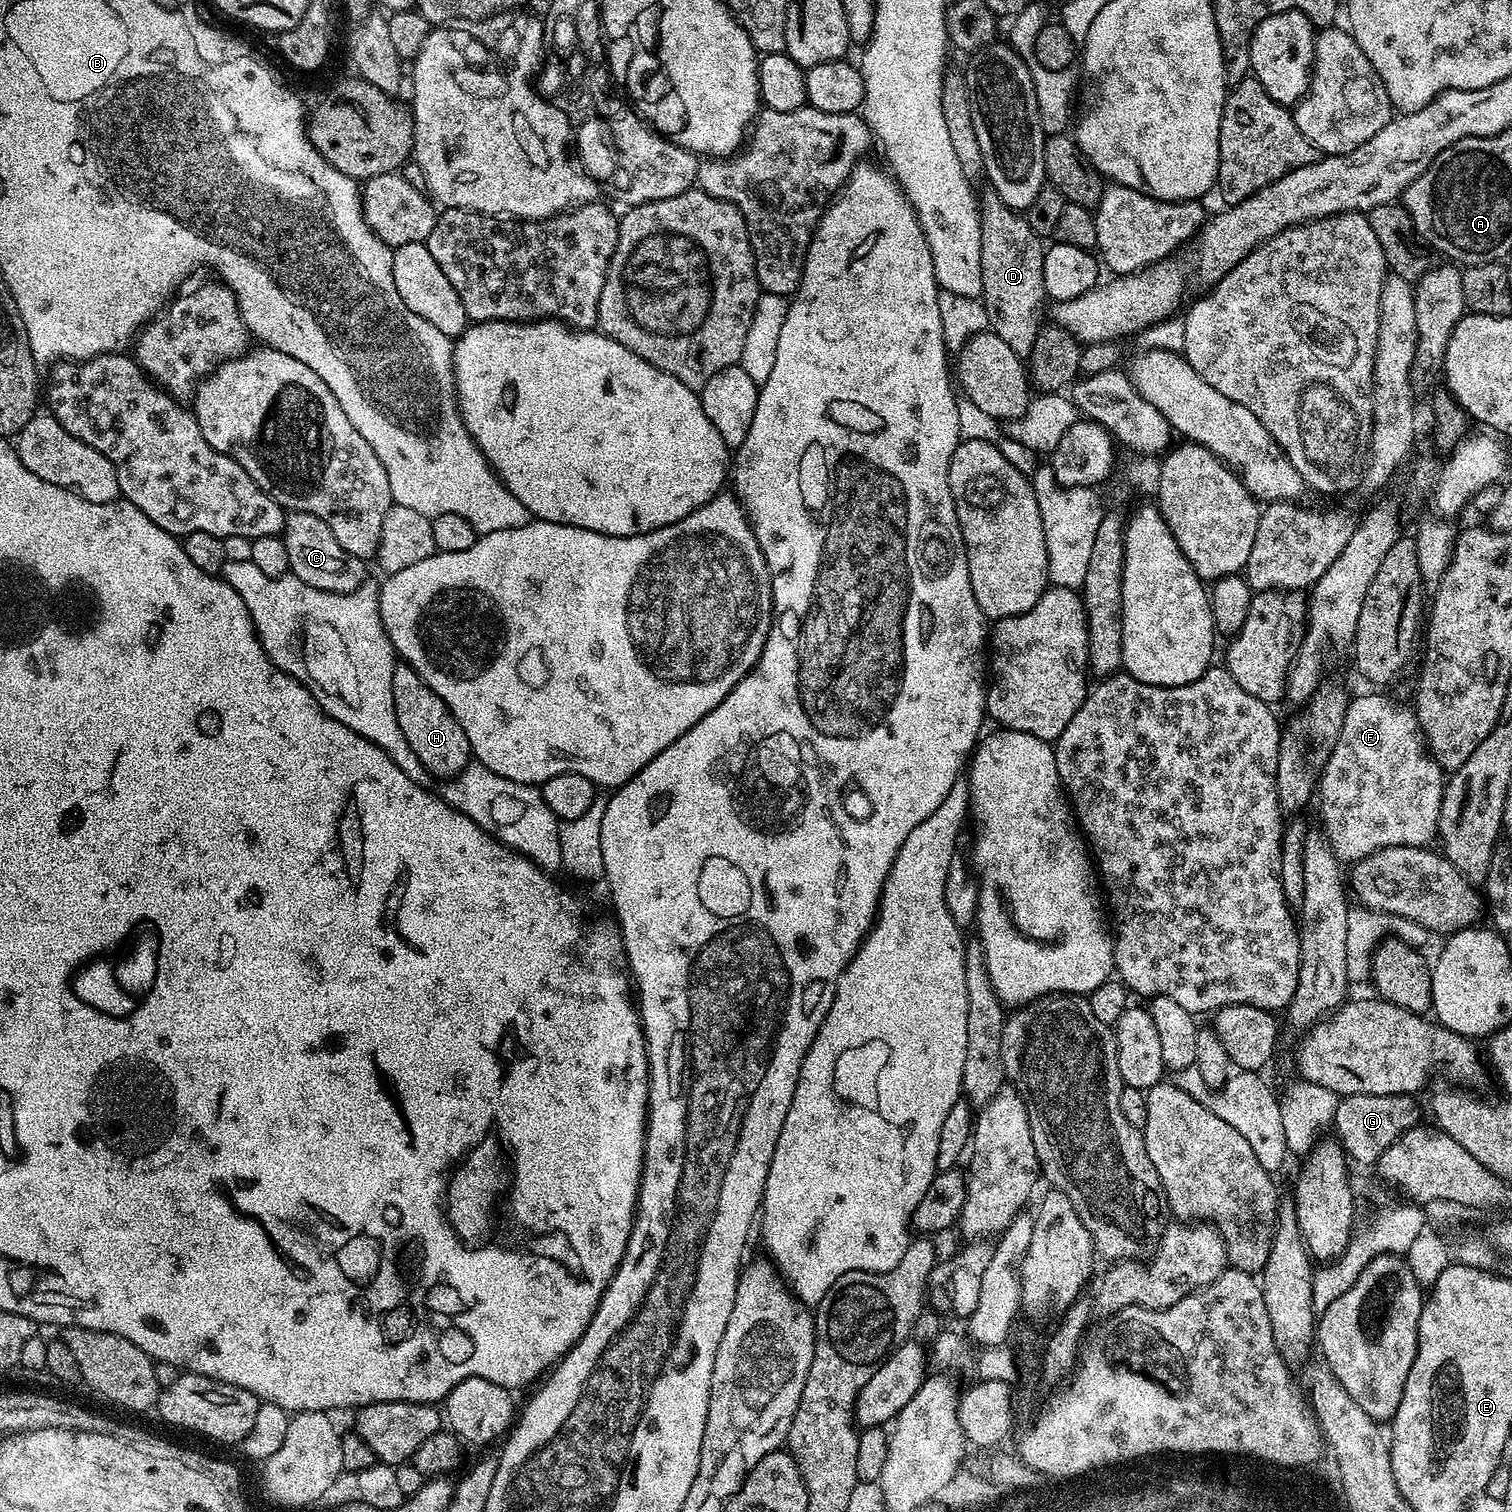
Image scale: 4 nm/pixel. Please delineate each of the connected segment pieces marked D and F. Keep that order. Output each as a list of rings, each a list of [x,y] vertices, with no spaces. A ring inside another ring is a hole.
[[[995,190],[979,193],[980,253],[982,254],[982,301],[988,315],[988,328],[1014,354],[1031,357],[1041,321],[1036,321],[1036,311],[1046,300],[1044,291],[1044,254],[1046,244],[1030,230],[1027,219],[1017,209],[1006,206]]]
[[[1360,696],[1357,700],[1356,697],[1349,699],[1341,732],[1338,734],[1335,743],[1331,745],[1330,751],[1332,753],[1329,754],[1328,761],[1324,764],[1324,773],[1320,776],[1320,784],[1318,780],[1318,798],[1320,794],[1320,820],[1324,823],[1322,835],[1332,847],[1332,854],[1337,860],[1355,862],[1383,848],[1393,848],[1403,844],[1411,848],[1422,848],[1431,845],[1431,840],[1433,843],[1440,826],[1440,807],[1444,797],[1446,772],[1426,751],[1420,734],[1420,723],[1416,720],[1415,711],[1411,707],[1403,708],[1402,705],[1395,704],[1394,701],[1387,700],[1384,696]]]

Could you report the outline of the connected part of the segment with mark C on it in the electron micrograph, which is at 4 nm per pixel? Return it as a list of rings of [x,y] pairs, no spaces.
[[[289,511],[284,518],[282,535],[286,551],[290,553],[291,575],[297,576],[302,582],[327,592],[355,592],[365,579],[365,561],[349,556],[338,538],[334,538],[334,530],[330,530],[322,518],[314,518],[314,514],[305,512]]]

